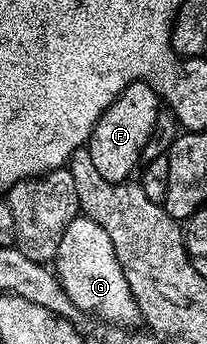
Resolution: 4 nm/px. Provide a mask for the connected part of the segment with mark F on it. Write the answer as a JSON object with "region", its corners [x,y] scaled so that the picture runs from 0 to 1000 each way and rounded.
{"region":[[[662,235],[585,262],[570,285],[502,323],[502,334],[483,334],[435,395],[425,430],[464,497],[483,497],[483,512],[522,520],[522,532],[580,538],[623,529],[643,503],[652,512],[676,480],[681,439],[734,387],[768,320],[763,262],[715,241]]]}

